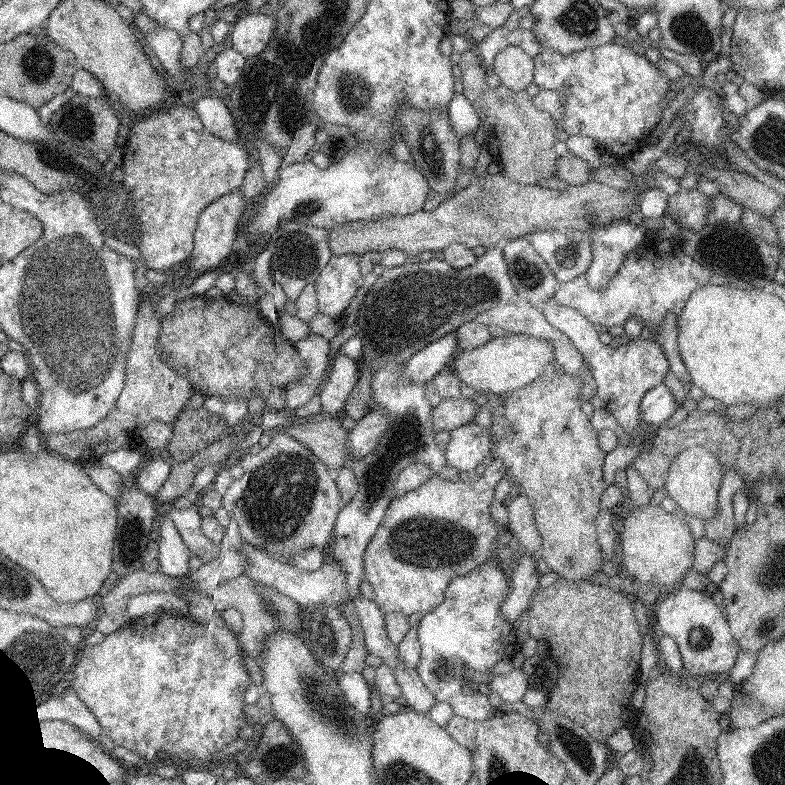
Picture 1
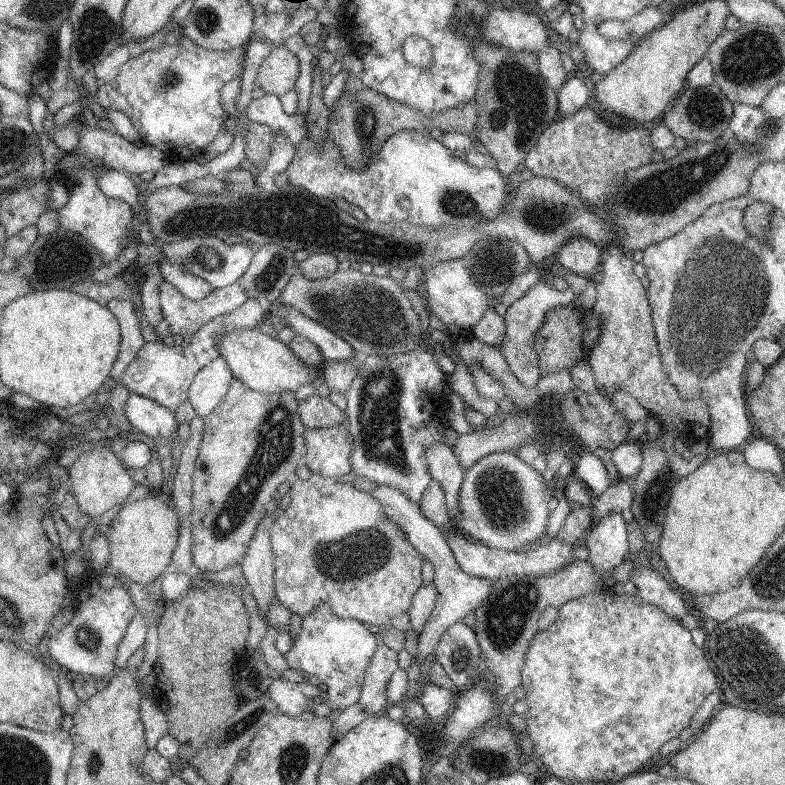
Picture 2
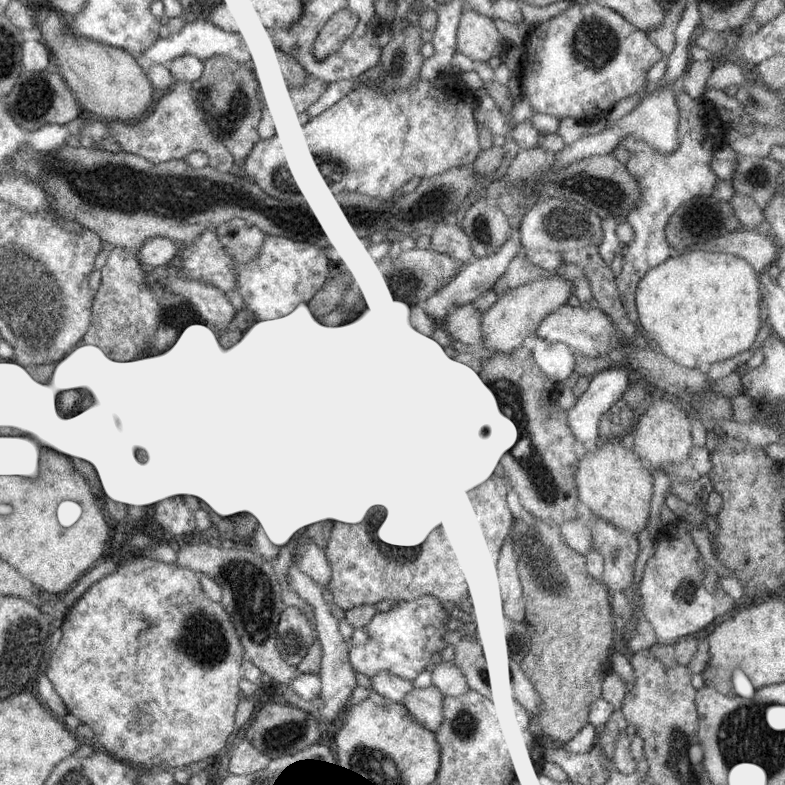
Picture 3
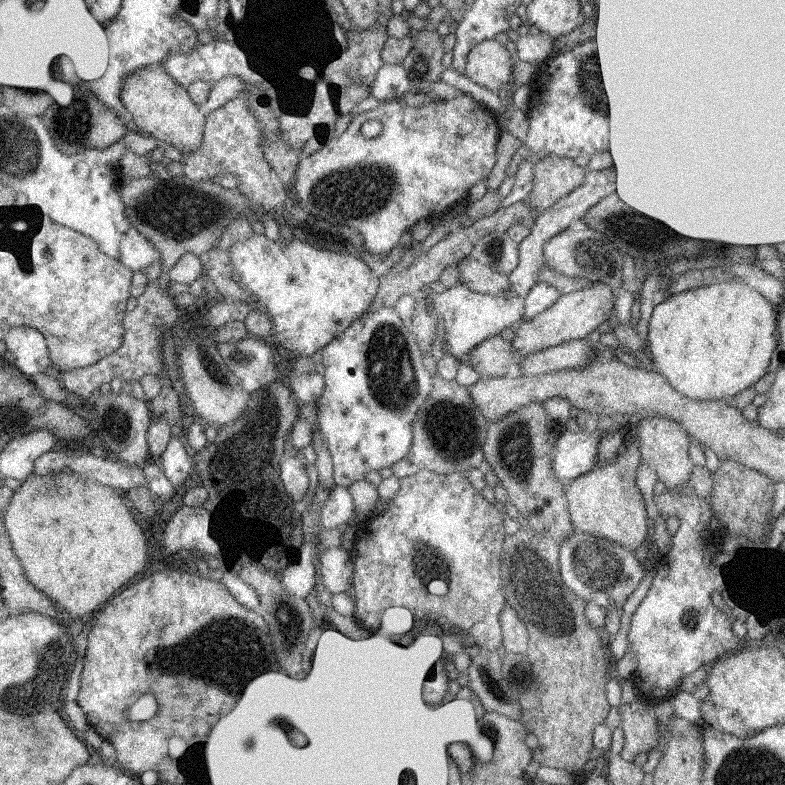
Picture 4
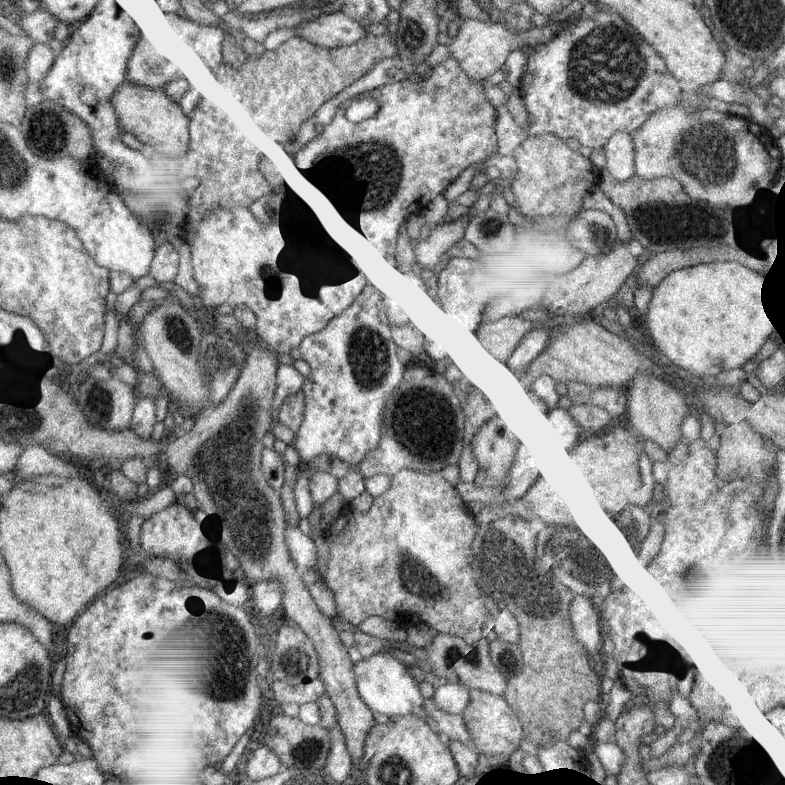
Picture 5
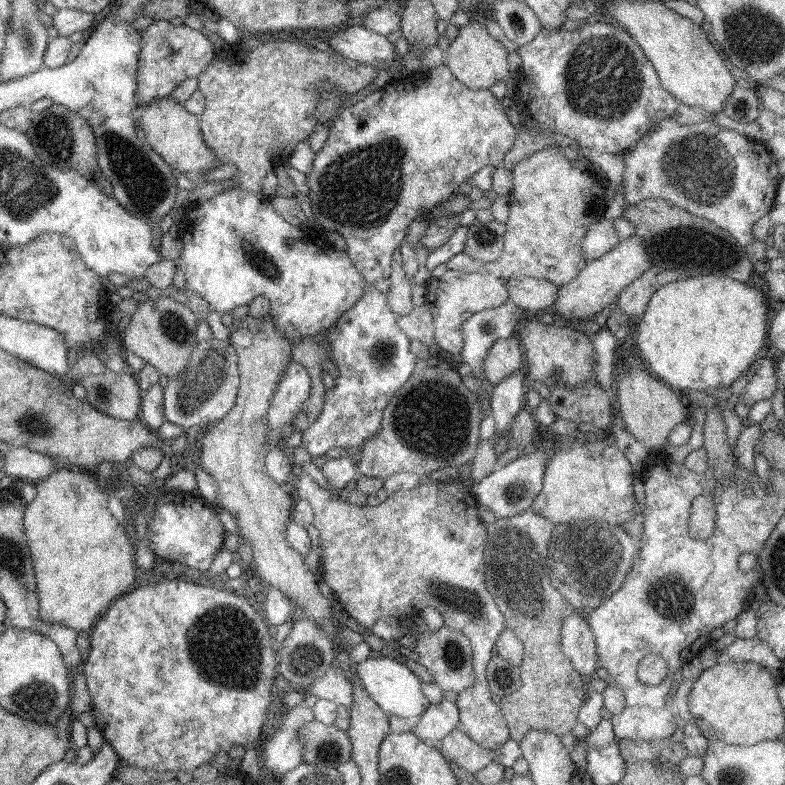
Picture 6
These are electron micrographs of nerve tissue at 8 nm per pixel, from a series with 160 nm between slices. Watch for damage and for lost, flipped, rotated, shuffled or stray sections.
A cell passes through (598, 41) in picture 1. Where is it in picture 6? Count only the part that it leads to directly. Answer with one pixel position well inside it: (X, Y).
(550, 3)

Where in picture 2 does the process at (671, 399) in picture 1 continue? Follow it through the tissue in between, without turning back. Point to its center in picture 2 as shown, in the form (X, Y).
(143, 415)

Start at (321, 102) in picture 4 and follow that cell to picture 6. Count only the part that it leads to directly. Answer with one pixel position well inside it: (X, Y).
(260, 103)

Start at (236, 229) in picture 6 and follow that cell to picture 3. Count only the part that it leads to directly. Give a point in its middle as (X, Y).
(285, 275)

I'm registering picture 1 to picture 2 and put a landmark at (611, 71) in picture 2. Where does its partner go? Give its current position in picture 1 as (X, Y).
(171, 78)

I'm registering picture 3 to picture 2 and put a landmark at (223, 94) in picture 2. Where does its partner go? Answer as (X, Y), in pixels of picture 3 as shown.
(542, 60)

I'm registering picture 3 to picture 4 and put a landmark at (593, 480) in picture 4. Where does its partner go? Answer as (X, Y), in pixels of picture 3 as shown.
(584, 445)

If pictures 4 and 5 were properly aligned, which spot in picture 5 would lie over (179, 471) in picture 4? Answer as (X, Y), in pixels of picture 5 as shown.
(164, 469)

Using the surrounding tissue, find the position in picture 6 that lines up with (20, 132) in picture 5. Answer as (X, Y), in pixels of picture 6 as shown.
(37, 132)

